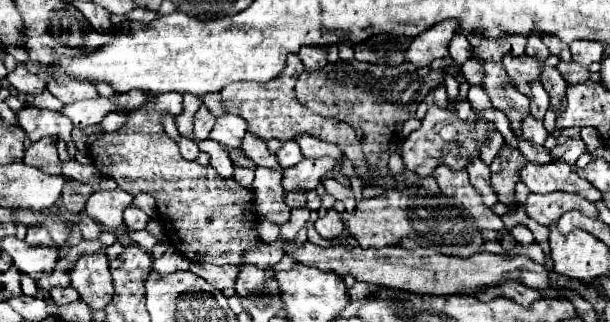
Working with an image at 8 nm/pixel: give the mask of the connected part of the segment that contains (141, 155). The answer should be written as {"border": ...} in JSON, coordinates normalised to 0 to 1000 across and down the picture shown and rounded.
{"border":[[[292,286],[259,292],[252,317],[243,317],[236,335],[230,335],[223,348],[213,348],[213,373],[197,404],[174,410],[170,422],[164,422],[154,441],[154,453],[148,453],[148,466],[144,466],[148,491],[151,491],[154,516],[164,528],[164,540],[184,547],[203,596],[210,596],[216,609],[239,596],[256,615],[256,640],[259,640],[259,665],[262,665],[266,702],[269,702],[272,745],[289,770],[289,783],[305,795],[311,814],[344,814],[354,826],[397,820],[400,783],[430,752],[423,733],[423,714],[420,714],[423,665],[416,652],[416,596],[410,584],[387,571],[380,550],[379,565],[344,559],[341,543],[349,534],[348,522],[328,516],[325,503],[308,503],[298,491],[292,447],[285,435],[279,435],[262,391],[262,366],[269,354],[292,360],[295,348],[298,348],[298,292],[292,292]]]}

